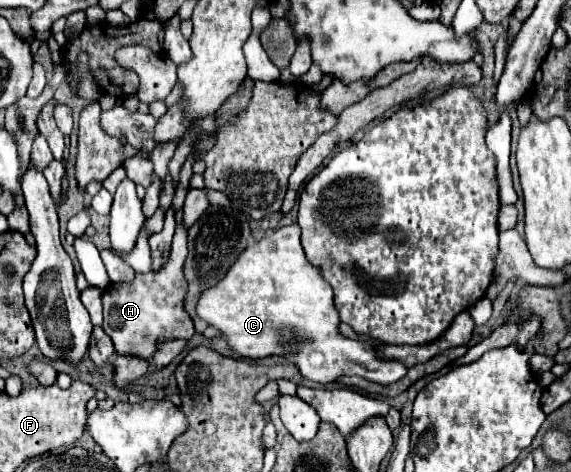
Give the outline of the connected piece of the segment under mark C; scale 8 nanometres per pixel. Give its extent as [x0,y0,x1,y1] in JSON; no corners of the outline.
[197,224,407,384]

